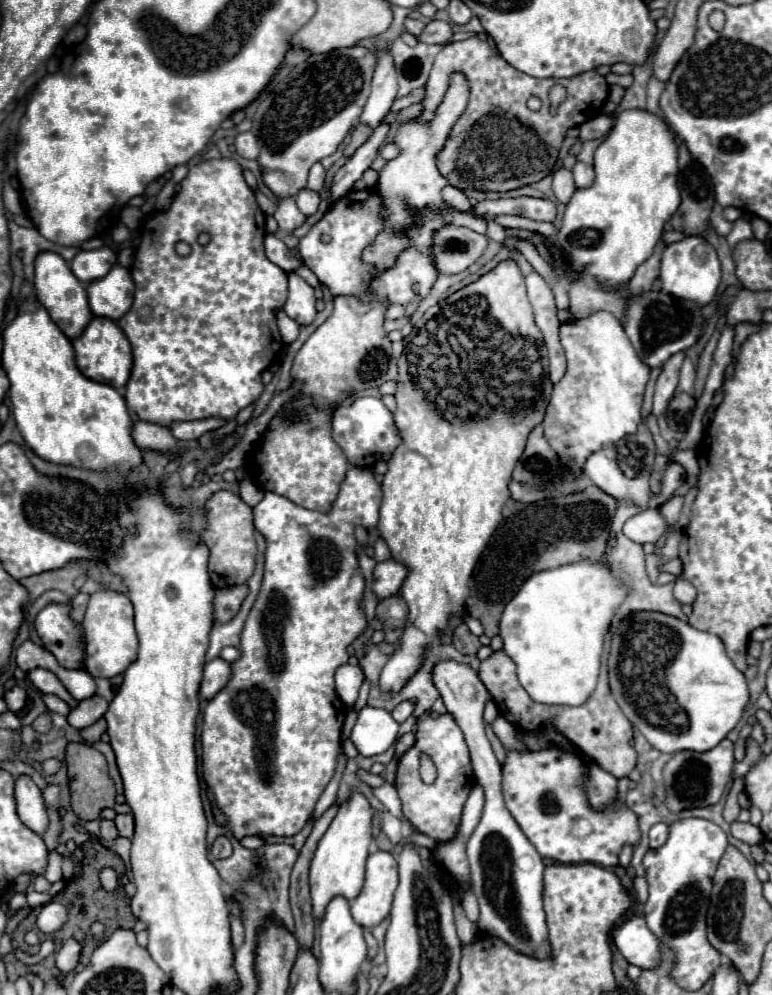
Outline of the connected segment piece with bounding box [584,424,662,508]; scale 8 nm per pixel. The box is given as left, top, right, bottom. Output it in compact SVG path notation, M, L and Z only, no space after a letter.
M640 424L640 428L634 434L624 436L624 440L618 440L616 444L612 444L612 448L600 448L600 452L588 456L584 464L584 474L588 474L588 478L598 488L614 496L616 500L624 500L628 504L636 504L642 508L658 508L662 500L658 496L652 496L648 486L648 478L654 466L654 456L656 456L656 446L652 434L648 432L646 424Z

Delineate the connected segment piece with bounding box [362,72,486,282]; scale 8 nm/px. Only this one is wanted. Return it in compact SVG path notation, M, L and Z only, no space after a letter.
M454 72L450 76L450 86L448 86L448 90L444 94L442 104L434 112L434 118L430 122L420 122L418 118L412 118L412 120L406 120L404 124L400 124L400 128L396 130L394 144L398 146L400 154L384 164L384 168L378 172L378 182L374 186L376 194L382 200L380 216L384 220L384 226L378 232L378 236L374 238L374 242L362 252L362 260L370 266L370 270L366 272L368 282L376 274L382 274L388 268L394 268L396 258L400 256L400 252L404 252L408 248L406 230L410 226L422 224L422 210L426 210L426 208L440 210L446 224L466 226L466 228L470 228L474 232L486 234L486 220L476 218L476 216L466 216L466 214L462 214L458 210L452 210L450 206L444 204L444 200L440 196L440 190L448 182L436 168L436 154L444 146L452 126L456 124L456 120L464 112L466 102L468 102L468 92L470 92L470 84L468 84L466 76L460 74L460 72Z

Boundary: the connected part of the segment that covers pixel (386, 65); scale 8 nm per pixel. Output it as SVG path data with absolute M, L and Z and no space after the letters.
M384 50L378 56L372 78L372 90L360 116L360 122L368 124L370 128L376 128L382 122L382 118L390 112L390 106L396 100L396 92L398 84L396 84L396 68L392 64L392 52Z

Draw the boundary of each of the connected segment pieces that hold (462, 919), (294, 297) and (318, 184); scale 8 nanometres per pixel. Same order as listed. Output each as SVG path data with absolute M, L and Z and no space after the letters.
M454 904L454 916L456 916L456 928L458 928L458 938L462 944L472 944L476 940L478 926L470 922L462 910L462 904Z
M290 272L288 274L290 290L288 290L288 300L284 304L286 314L296 320L300 326L312 324L316 318L316 298L314 298L314 288L306 284L298 274Z
M316 162L316 164L310 168L310 176L308 176L306 188L308 188L308 190L314 190L314 192L320 192L320 190L324 188L324 178L326 178L326 170L322 168L320 162Z

